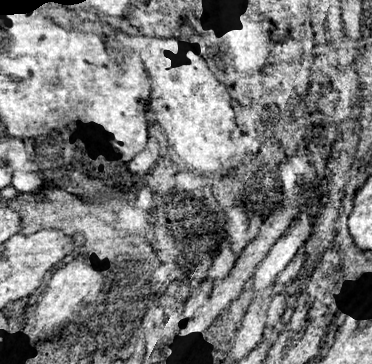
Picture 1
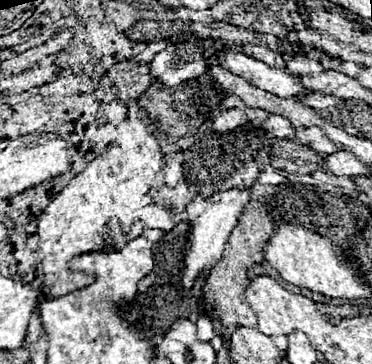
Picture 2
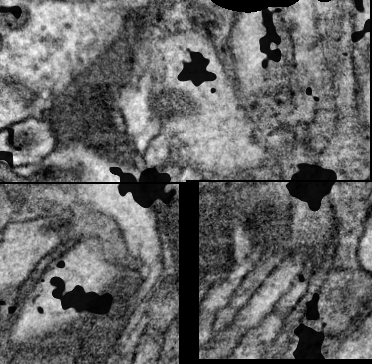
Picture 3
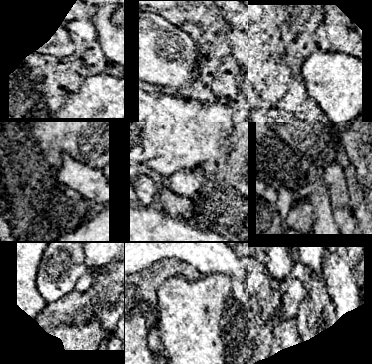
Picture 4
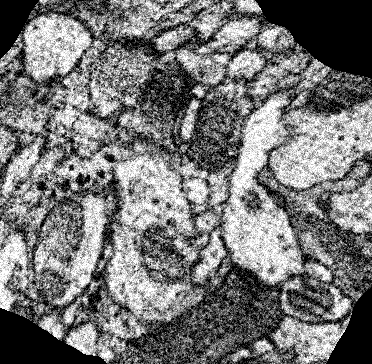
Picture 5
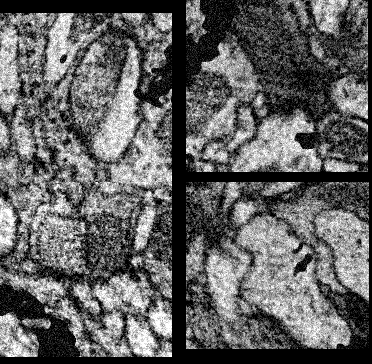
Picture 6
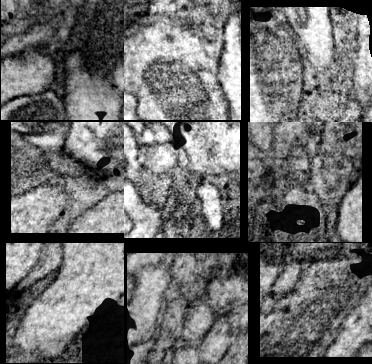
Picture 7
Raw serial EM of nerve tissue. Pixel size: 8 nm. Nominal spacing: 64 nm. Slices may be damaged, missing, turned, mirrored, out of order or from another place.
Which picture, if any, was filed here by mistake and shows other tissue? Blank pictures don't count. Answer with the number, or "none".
none

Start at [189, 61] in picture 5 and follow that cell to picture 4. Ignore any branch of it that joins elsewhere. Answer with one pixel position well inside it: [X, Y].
[300, 217]

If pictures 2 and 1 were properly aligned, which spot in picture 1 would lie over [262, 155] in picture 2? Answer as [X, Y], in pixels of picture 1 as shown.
[182, 276]

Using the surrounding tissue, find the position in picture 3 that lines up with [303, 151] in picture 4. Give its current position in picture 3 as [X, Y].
[293, 251]

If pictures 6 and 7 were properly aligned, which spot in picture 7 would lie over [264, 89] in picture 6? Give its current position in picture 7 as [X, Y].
[117, 71]

